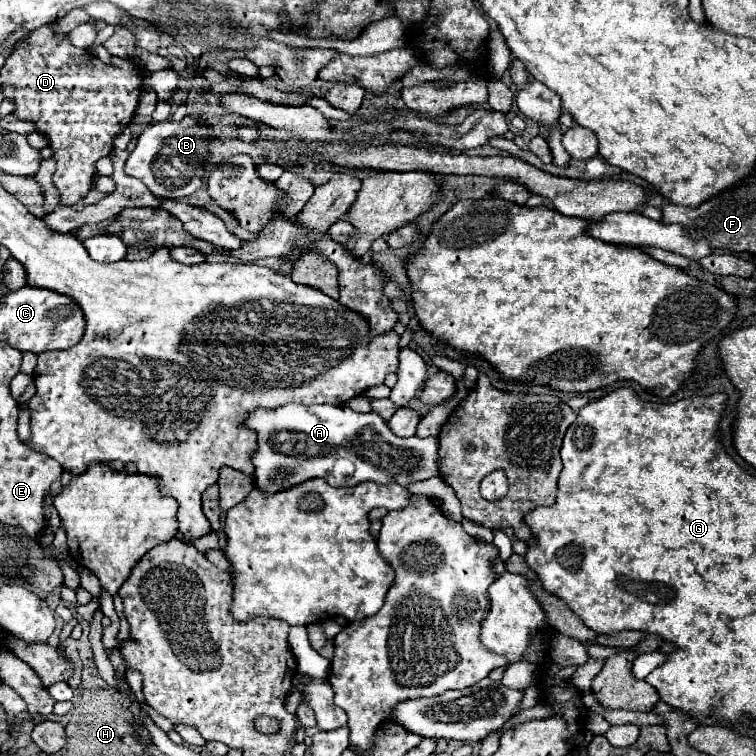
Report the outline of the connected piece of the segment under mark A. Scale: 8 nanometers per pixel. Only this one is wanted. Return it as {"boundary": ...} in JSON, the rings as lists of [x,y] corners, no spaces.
{"boundary":[[[286,404],[276,410],[256,410],[246,418],[246,426],[256,430],[258,434],[258,450],[254,454],[254,478],[256,486],[264,492],[280,492],[290,486],[296,486],[310,478],[326,478],[330,486],[356,486],[360,482],[372,480],[376,484],[388,484],[398,482],[400,486],[408,486],[418,480],[428,480],[432,476],[438,476],[440,470],[440,454],[438,454],[438,438],[400,438],[390,428],[388,422],[382,420],[376,412],[360,414],[350,410],[348,406],[330,406],[330,404]]]}

